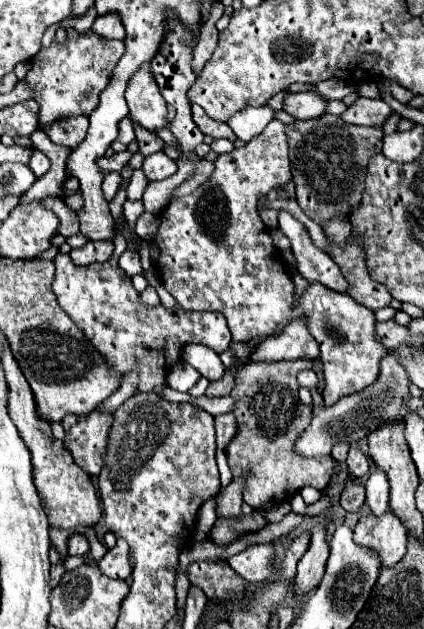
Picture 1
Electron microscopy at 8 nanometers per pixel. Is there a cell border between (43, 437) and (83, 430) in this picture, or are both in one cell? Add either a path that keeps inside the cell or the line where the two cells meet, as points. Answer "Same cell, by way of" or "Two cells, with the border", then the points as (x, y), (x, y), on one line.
Two cells, with the border (63, 441), (65, 448), (73, 455), (75, 464), (77, 464), (77, 466), (80, 466), (90, 477), (94, 479)

